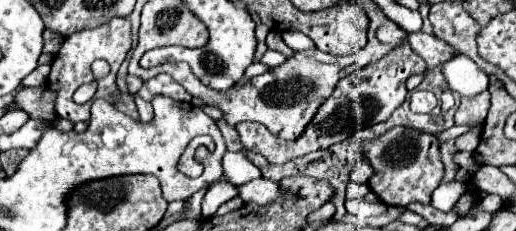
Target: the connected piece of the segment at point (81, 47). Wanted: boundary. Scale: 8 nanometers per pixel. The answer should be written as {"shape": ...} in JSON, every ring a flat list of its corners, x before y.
{"shape":[[112,18,108,24,102,24,100,28,92,28,92,30,80,30,80,32,74,32,72,36,68,36,60,48,60,52,56,54,54,62,52,62,52,72,48,76,48,84,50,88,56,88,58,92,58,98,56,98,56,114,60,118,66,118,70,122,88,122,90,120,90,102,80,106,72,100,72,94,76,92,76,88,80,84,86,84,86,82,94,82,94,76,92,76,92,62,96,58,104,58,108,64,110,64,110,72,108,76,96,80,98,84,98,92,96,92,96,98,106,98,108,102,114,102,118,98,118,88,116,88,116,72,118,72,118,66,124,62,128,50,130,50,130,44,132,44,132,32,130,32,130,20,128,18]]}

